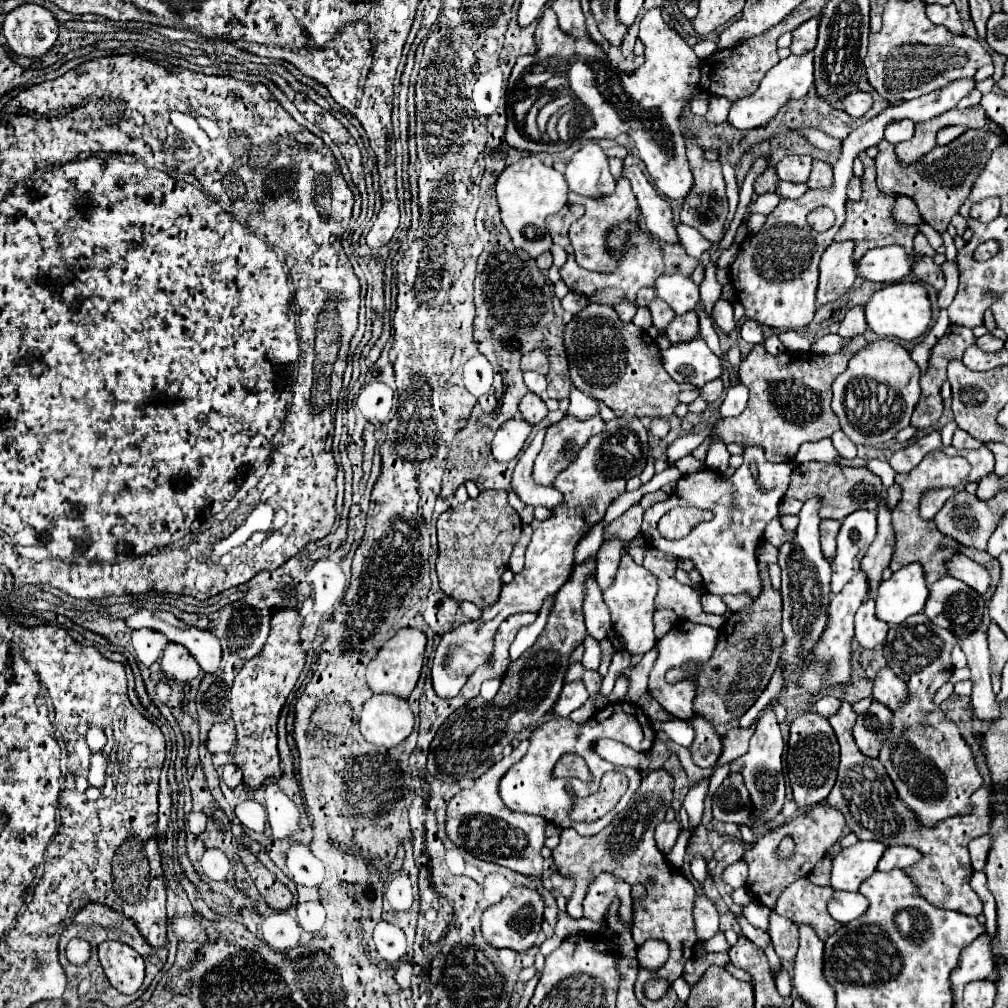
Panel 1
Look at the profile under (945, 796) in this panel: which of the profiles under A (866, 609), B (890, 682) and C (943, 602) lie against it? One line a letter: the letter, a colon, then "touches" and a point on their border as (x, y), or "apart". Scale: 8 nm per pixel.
A: touches (886, 635)
B: touches (905, 683)
C: touches (939, 626)

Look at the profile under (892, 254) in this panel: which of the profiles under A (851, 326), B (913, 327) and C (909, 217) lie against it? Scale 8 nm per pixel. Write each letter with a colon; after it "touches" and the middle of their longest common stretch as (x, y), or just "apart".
A: apart
B: touches (896, 282)
C: apart

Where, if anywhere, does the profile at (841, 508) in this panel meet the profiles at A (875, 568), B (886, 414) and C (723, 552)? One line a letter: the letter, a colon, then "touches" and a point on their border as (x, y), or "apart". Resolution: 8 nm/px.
A: touches (878, 504)
B: apart
C: touches (789, 481)

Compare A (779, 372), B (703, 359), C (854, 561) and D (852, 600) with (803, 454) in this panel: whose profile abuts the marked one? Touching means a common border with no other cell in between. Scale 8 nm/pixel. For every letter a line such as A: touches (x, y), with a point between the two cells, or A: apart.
A: touches (807, 442)
B: apart
C: apart
D: apart

